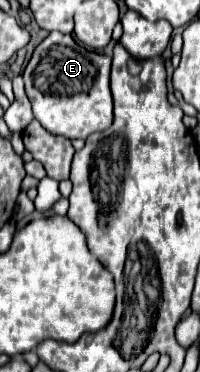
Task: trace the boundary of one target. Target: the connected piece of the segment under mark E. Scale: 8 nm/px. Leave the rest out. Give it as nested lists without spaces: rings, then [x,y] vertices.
[[[50,32],[34,50],[30,62],[24,68],[24,88],[26,96],[32,104],[34,118],[52,134],[66,138],[86,138],[92,132],[100,132],[108,128],[112,122],[112,92],[110,92],[110,58],[98,52],[90,52],[84,46],[76,44],[76,40],[68,34]]]

